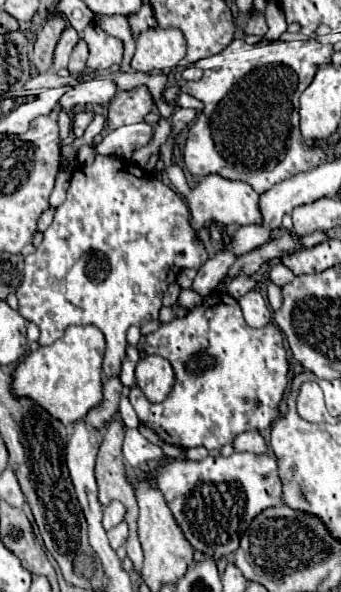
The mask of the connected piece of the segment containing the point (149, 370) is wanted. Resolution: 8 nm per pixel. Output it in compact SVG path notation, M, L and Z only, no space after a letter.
M147 355L145 359L141 359L137 363L135 377L137 377L139 389L145 393L145 397L151 403L161 403L169 395L175 383L171 365L167 363L167 359L159 355Z

